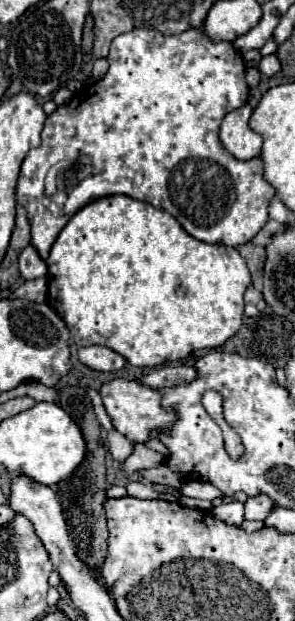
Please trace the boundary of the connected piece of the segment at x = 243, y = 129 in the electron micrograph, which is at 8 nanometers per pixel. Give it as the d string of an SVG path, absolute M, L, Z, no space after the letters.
M247 103L227 113L221 123L221 141L225 149L243 161L259 157L261 145L263 145L263 137L249 129L251 113L253 113L253 107Z

